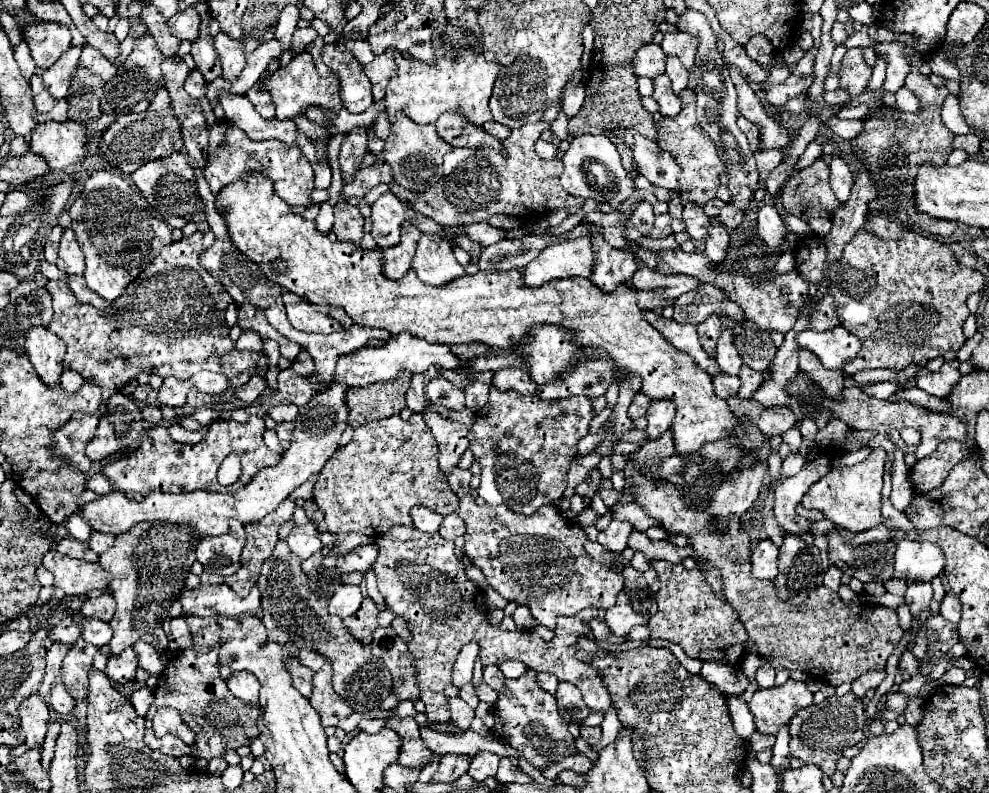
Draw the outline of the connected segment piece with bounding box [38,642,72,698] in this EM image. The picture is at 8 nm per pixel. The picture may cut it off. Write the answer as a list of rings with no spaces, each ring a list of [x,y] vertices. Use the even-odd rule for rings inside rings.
[[[54,642],[52,648],[48,650],[48,656],[46,656],[46,676],[44,676],[44,682],[38,690],[38,694],[42,698],[46,698],[50,694],[50,688],[54,686],[54,682],[58,680],[58,674],[60,674],[60,666],[62,666],[62,660],[64,656],[68,654],[72,646],[70,644],[60,644],[60,642]]]

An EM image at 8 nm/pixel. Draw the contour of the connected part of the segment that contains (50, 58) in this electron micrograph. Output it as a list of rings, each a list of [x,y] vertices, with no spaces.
[[[36,18],[30,26],[20,26],[22,40],[28,42],[32,60],[38,68],[50,68],[66,50],[72,48],[70,30],[58,22]]]

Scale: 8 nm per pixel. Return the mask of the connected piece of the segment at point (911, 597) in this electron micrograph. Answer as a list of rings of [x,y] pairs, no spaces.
[[[908,582],[908,590],[904,598],[912,610],[912,616],[918,618],[922,608],[930,606],[932,602],[932,584],[930,582]]]

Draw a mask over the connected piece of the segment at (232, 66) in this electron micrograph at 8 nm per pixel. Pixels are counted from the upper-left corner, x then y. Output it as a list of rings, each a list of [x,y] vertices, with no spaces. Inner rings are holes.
[[[220,32],[218,36],[214,36],[214,46],[216,46],[220,60],[222,60],[222,70],[224,70],[222,78],[228,82],[236,82],[236,78],[240,76],[240,72],[246,64],[244,44],[238,40],[232,40],[230,36]]]

